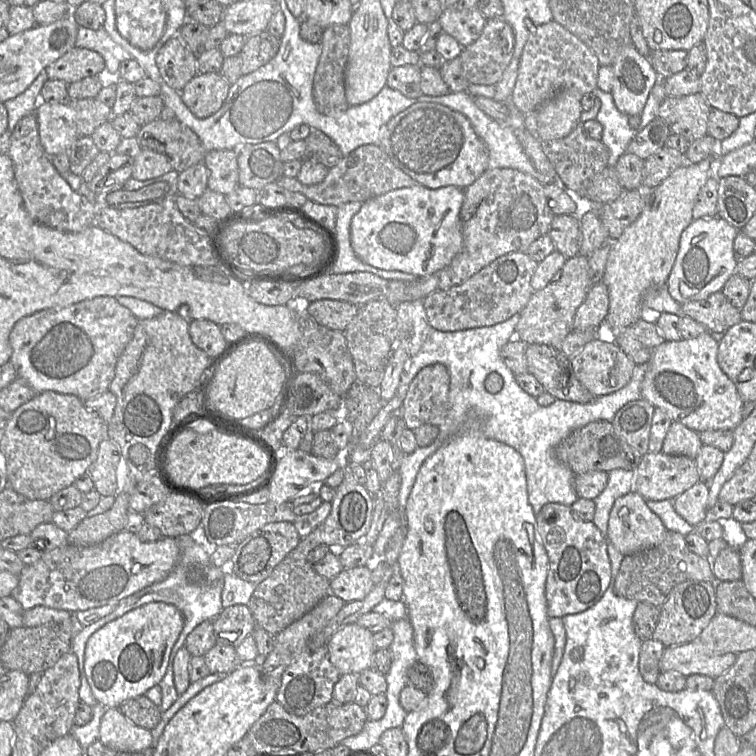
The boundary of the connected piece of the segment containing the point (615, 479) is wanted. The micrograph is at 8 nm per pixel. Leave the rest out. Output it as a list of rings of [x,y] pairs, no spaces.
[[[614,469],[608,473],[605,489],[594,498],[595,514],[593,523],[600,531],[608,529],[609,507],[617,498],[634,491],[634,470]]]

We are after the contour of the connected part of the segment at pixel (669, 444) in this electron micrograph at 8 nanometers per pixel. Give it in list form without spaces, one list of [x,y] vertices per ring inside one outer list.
[[[673,421],[664,438],[662,452],[694,459],[702,445],[698,432]]]

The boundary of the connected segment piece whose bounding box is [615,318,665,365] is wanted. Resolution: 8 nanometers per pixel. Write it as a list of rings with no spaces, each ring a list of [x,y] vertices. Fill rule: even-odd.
[[[642,318],[615,336],[615,343],[637,365],[647,365],[654,348],[664,341],[657,325]]]

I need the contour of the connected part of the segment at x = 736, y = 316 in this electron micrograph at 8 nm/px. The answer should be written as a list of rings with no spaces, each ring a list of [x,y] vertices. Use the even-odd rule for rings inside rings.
[[[721,291],[712,293],[703,300],[683,303],[681,308],[685,316],[700,322],[710,332],[724,334],[731,326],[742,321],[741,309],[732,305]]]

